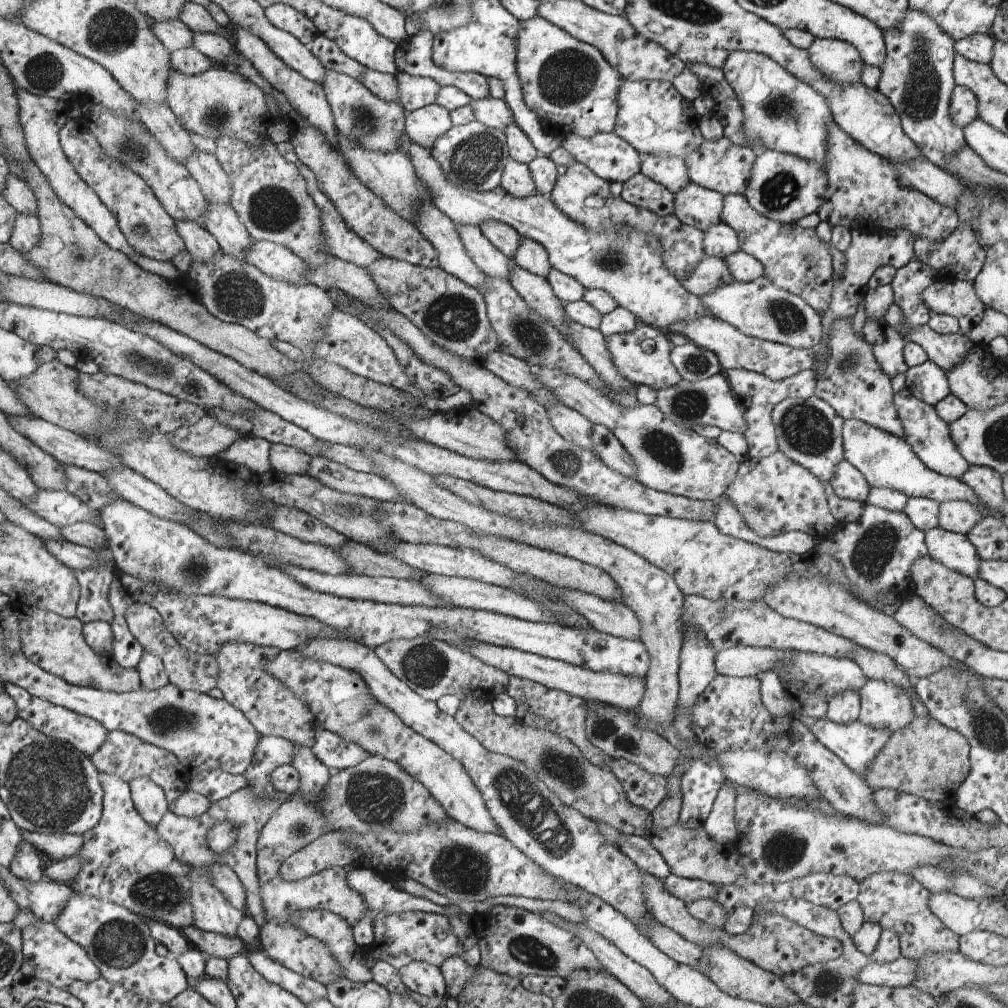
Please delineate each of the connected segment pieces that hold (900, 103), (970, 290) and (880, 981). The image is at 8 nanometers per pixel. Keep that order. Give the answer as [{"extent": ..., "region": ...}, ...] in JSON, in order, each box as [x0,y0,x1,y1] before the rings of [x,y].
[{"extent":[877,8,967,173],"region":[[[912,8],[906,11],[900,26],[884,30],[883,35],[886,42],[886,58],[884,64],[879,66],[881,76],[877,89],[892,103],[906,136],[920,148],[926,159],[948,173],[948,156],[952,156],[956,150],[967,145],[963,128],[958,128],[950,118],[950,96],[957,85],[953,75],[953,62],[956,58],[955,40],[952,36],[948,36],[926,12]]]},{"extent":[922,280,985,334],"region":[[[958,280],[956,282],[937,281],[922,292],[922,300],[931,314],[953,316],[959,322],[959,332],[968,334],[974,326],[982,322],[985,304],[978,298],[974,283]]]},{"extent":[858,957,918,987],"region":[[[900,957],[894,962],[869,961],[858,974],[858,982],[869,985],[904,987],[912,985],[918,974],[916,959]]]}]

